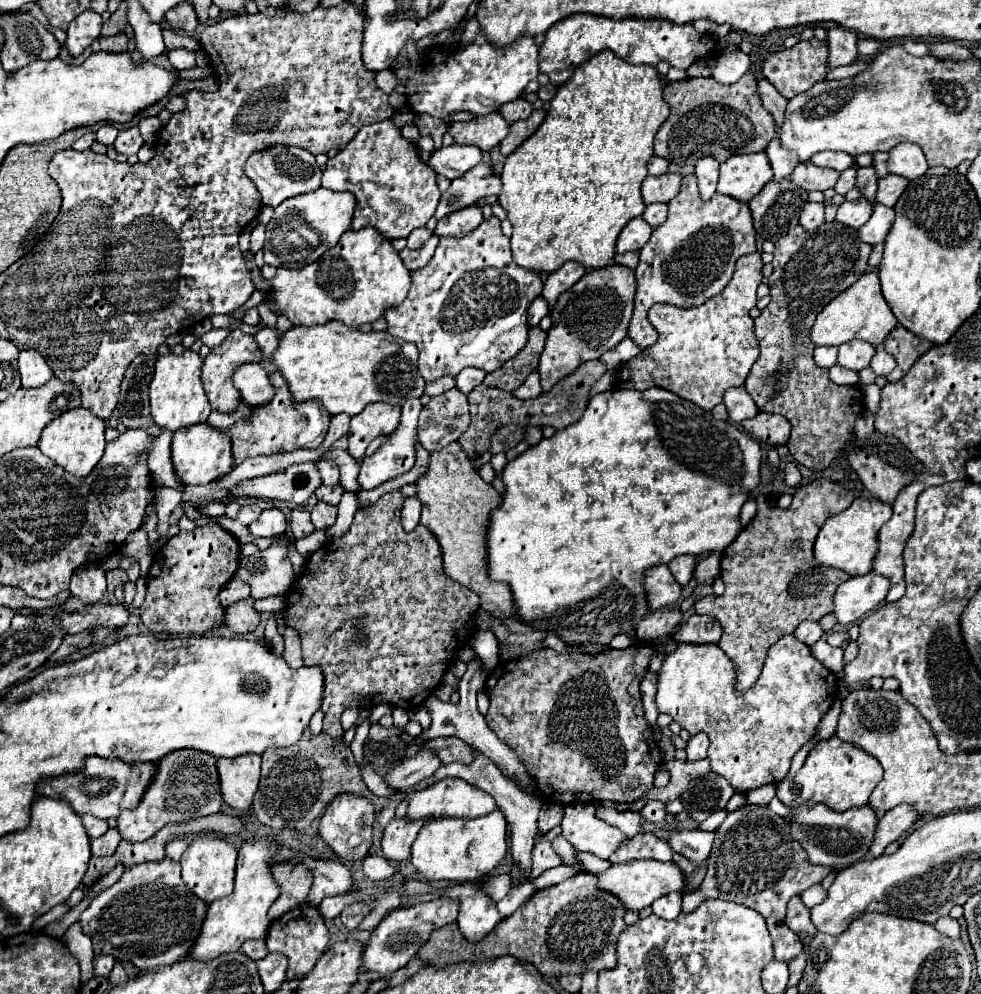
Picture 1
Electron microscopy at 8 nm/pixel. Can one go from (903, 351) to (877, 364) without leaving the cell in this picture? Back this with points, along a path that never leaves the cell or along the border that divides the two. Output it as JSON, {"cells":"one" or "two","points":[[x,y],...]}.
{"cells":"two","points":[[883,347],[884,350],[894,355],[897,362],[894,371],[890,372],[890,375],[886,377]]}

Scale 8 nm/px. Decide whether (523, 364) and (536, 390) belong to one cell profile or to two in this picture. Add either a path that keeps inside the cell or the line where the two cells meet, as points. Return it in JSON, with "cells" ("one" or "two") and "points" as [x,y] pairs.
{"cells":"two","points":[[513,391],[517,391],[518,388],[521,388],[522,384],[525,384],[526,378],[532,372],[537,371]]}

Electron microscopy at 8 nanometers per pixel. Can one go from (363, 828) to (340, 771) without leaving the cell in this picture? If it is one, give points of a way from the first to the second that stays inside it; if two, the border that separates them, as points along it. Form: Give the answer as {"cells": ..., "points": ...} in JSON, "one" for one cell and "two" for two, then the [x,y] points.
{"cells":"two","points":[[319,819],[323,811],[325,811],[326,806],[328,806],[328,804],[338,794],[343,793],[364,795],[375,806],[375,809]]}

